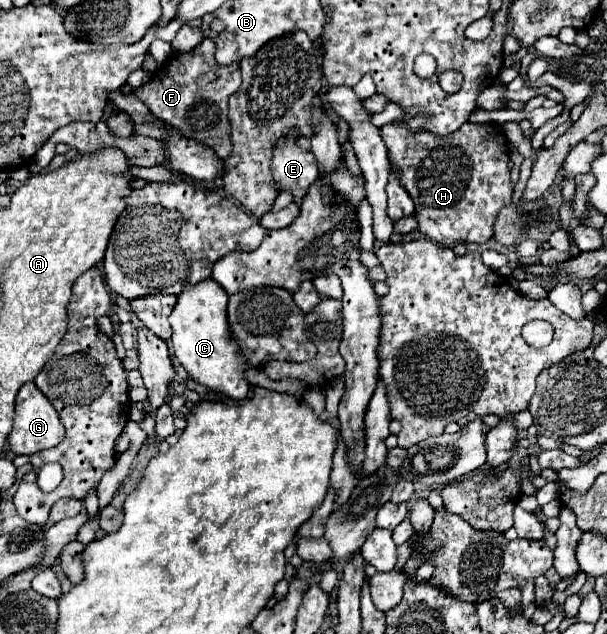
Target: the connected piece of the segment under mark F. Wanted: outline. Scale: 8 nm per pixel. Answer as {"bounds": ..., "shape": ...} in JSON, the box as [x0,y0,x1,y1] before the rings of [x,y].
{"bounds":[135,39,241,159],"shape":[[[203,39],[193,51],[185,55],[171,55],[165,65],[151,77],[149,83],[135,89],[149,111],[163,119],[169,127],[177,129],[183,137],[195,139],[211,147],[221,159],[231,155],[231,123],[227,117],[227,101],[241,87],[239,63],[219,65],[215,61],[215,43]]]}

